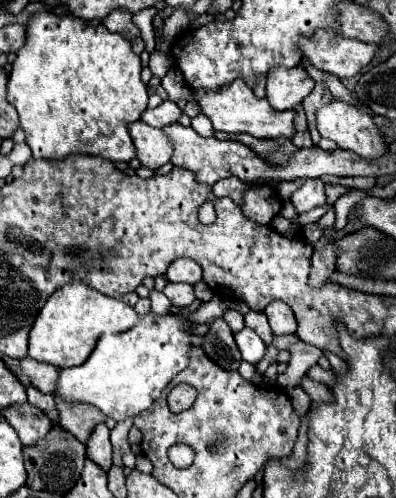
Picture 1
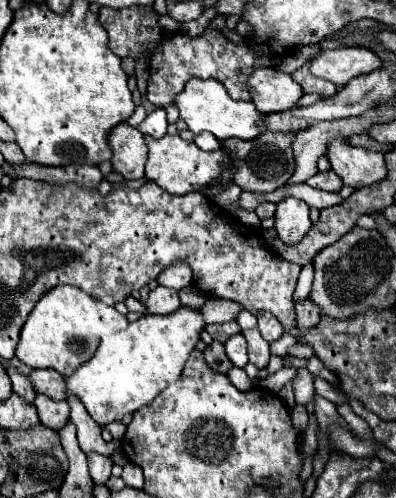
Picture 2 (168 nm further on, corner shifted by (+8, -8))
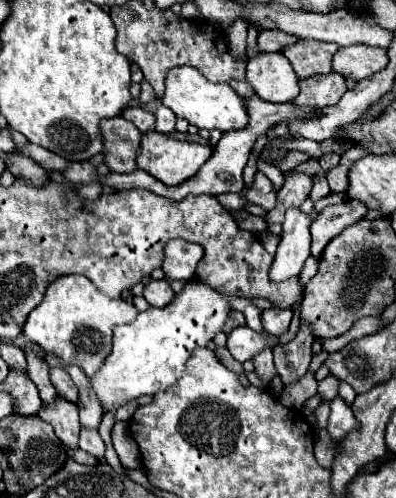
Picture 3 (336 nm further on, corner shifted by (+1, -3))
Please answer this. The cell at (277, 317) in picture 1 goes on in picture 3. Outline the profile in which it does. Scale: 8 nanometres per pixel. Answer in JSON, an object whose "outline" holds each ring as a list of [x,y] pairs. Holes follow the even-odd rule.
{"outline":[[[281,307],[265,309],[261,315],[263,329],[275,337],[281,337],[283,333],[287,333],[291,319],[293,319],[293,309],[281,309]]]}

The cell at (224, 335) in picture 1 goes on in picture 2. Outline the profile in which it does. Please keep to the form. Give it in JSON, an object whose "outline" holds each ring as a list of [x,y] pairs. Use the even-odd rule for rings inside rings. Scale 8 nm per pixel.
{"outline":[[[214,340],[210,346],[206,346],[204,358],[206,358],[206,364],[208,364],[214,372],[226,374],[226,372],[232,368],[232,362],[228,360],[228,356],[226,356],[226,352],[224,352],[224,344],[222,344],[222,342],[216,342],[216,340]]]}

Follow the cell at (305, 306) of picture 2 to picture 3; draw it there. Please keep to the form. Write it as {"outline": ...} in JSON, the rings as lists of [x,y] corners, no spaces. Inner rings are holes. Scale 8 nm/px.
{"outline":[[[303,325],[293,341],[289,341],[287,345],[273,347],[275,367],[277,367],[277,373],[285,387],[293,385],[307,373],[311,357],[313,357],[313,353],[311,353],[313,341],[315,341],[315,337],[313,337],[311,329]]]}

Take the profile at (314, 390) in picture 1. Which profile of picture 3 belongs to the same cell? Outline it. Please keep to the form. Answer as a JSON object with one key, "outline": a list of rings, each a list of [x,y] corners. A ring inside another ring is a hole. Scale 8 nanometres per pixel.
{"outline":[[[335,397],[331,401],[331,415],[329,415],[329,425],[327,425],[329,435],[333,437],[335,443],[339,443],[355,429],[359,429],[359,423],[357,423],[351,407],[341,397]]]}

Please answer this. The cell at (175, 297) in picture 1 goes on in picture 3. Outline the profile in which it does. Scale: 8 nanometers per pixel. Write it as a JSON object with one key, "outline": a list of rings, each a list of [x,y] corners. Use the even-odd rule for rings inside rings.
{"outline":[[[151,279],[151,281],[145,285],[143,297],[147,299],[149,305],[165,307],[165,305],[175,297],[175,293],[173,293],[171,285],[169,285],[165,279],[161,279],[161,281],[153,281],[153,279]]]}

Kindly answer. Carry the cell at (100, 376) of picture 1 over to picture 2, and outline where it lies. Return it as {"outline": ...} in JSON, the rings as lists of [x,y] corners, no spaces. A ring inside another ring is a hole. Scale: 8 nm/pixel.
{"outline":[[[180,306],[176,312],[168,316],[146,314],[140,320],[130,322],[126,330],[104,336],[94,356],[84,366],[80,366],[72,376],[66,378],[66,394],[76,396],[84,404],[88,414],[94,418],[94,422],[98,424],[110,424],[114,420],[120,420],[124,414],[134,414],[142,406],[150,404],[170,382],[180,378],[182,368],[190,352],[194,350],[196,342],[200,340],[200,332],[204,330],[204,326],[206,324],[204,324],[202,314],[186,306]]]}

